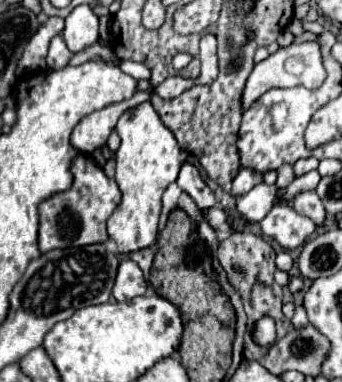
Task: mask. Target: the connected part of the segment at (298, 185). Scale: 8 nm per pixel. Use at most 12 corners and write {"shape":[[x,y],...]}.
{"shape":[[317,170],[303,174],[291,182],[285,192],[277,194],[289,202],[303,190],[315,190],[321,176]]}

